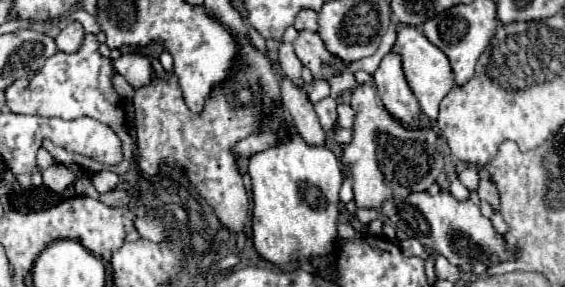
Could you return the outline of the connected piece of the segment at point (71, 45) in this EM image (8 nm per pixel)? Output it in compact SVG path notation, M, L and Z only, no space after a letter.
M72 22L70 26L60 30L60 34L56 36L56 46L58 46L60 52L72 54L72 52L76 52L82 46L84 36L86 36L86 32L84 32L82 24L80 22Z

